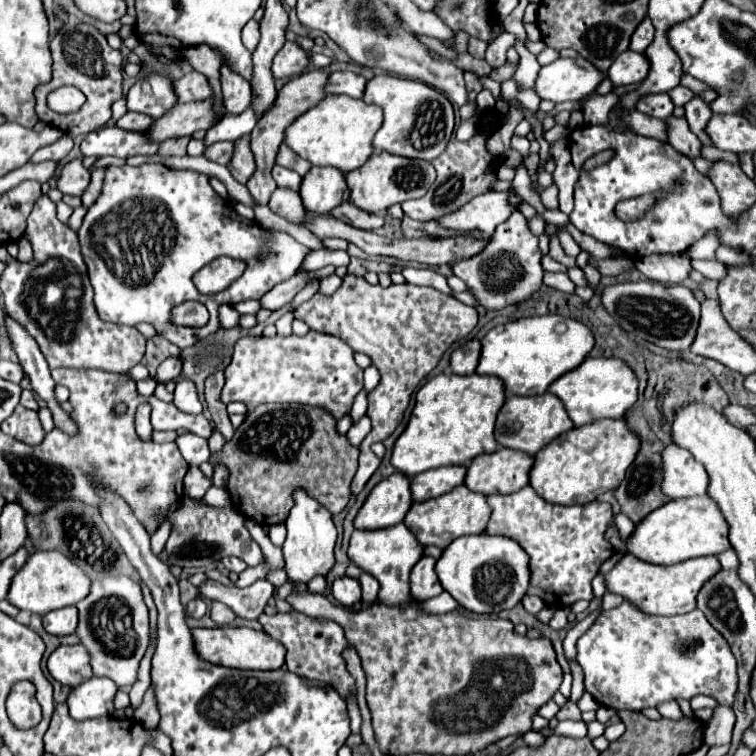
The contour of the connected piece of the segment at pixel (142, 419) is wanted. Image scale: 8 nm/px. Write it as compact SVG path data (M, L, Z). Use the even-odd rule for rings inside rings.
M141 405L137 409L137 435L139 439L143 441L151 441L151 433L153 433L153 427L149 423L149 405Z

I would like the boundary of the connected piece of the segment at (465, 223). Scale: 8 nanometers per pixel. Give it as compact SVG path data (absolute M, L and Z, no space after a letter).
M511 187L507 191L483 193L475 199L471 199L471 203L467 203L465 207L461 207L461 211L447 215L445 219L439 219L439 223L447 229L457 229L463 233L479 229L479 231L491 235L495 231L495 227L499 223L503 223L505 219L509 219L509 215L515 211L515 205L509 203L509 197L513 193L517 195L515 187Z

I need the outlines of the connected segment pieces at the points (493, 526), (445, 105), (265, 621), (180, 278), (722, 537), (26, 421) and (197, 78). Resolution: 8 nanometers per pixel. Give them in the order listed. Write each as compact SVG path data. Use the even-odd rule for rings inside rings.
M531 485L511 495L489 495L487 501L493 513L485 533L505 535L519 541L519 545L531 557L529 595L545 599L545 605L551 605L555 609L571 605L579 599L593 599L591 579L613 555L609 543L605 543L605 527L609 527L609 519L613 519L609 503L591 501L571 507L553 505L541 499Z
M387 73L375 75L367 83L363 101L383 107L383 113L385 113L383 127L377 131L373 139L373 145L377 151L389 151L401 157L433 161L445 151L447 141L453 135L453 127L455 127L453 105L445 95L441 95L439 91L435 91L433 87L421 81L387 75Z
M289 611L289 613L277 613L273 617L261 615L259 623L265 633L269 633L273 639L281 641L287 649L287 667L295 675L309 679L309 681L319 681L323 685L331 685L343 701L347 701L351 695L357 693L355 689L355 679L347 671L343 651L351 647L351 643L345 637L345 631L339 623L329 621L329 619L315 619L307 617L299 611Z
M109 165L105 169L103 189L97 201L87 209L87 215L83 219L81 229L77 231L79 243L81 243L81 255L87 265L89 281L95 291L95 307L103 321L117 323L117 325L137 325L137 323L151 323L155 325L157 333L161 333L165 339L169 339L173 345L185 349L195 345L197 341L205 339L207 335L215 333L219 329L217 309L223 303L239 303L245 299L261 299L261 295L269 289L273 289L277 283L293 277L297 269L301 267L305 255L309 249L301 243L297 243L291 235L279 233L279 231L265 231L257 221L249 221L241 217L227 201L223 201L217 191L209 185L209 175L189 171L189 169L169 169L165 165L141 165L141 167L115 167ZM265 251L265 259L259 261L259 253ZM229 255L235 259L247 261L247 271L231 283L225 291L219 291L215 295L201 295L197 287L193 285L193 275L211 263L213 259ZM187 299L201 301L207 305L211 319L205 327L175 327L169 323L171 309L177 303L183 303Z
M703 495L697 499L673 499L665 507L653 511L653 515L645 517L637 525L635 533L627 541L627 549L647 563L675 565L695 557L719 555L731 549L731 543L727 539L727 521L717 503L709 495Z
M19 405L13 411L13 415L1 423L1 429L7 435L21 439L23 443L29 443L29 445L37 445L45 437L45 431L39 423L37 413L31 409L25 409L23 405Z
M191 71L185 77L181 77L177 83L173 83L173 91L177 97L177 103L189 103L189 101L205 101L213 95L209 81L205 75Z

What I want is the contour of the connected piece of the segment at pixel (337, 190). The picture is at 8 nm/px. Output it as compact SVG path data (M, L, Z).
M313 167L301 183L301 199L307 211L327 215L349 199L345 173L337 167Z

